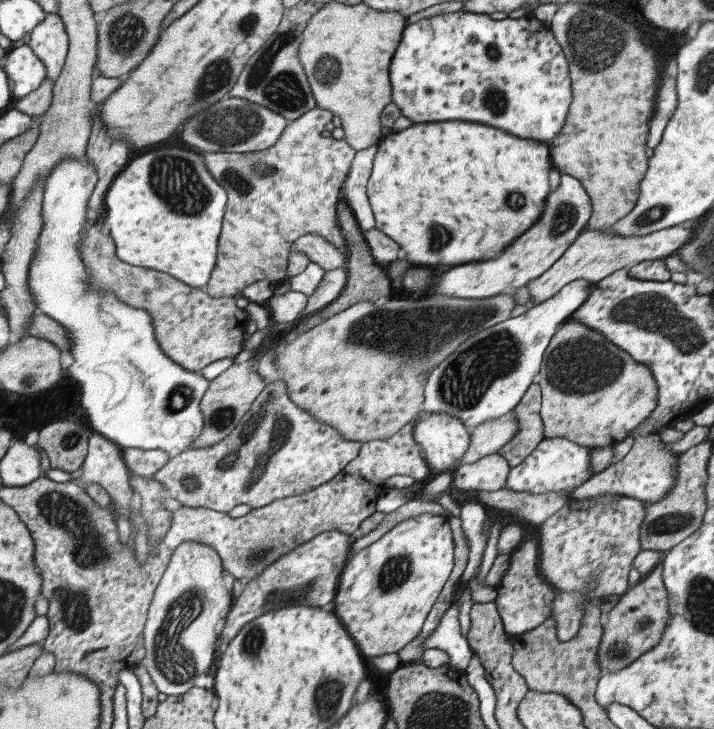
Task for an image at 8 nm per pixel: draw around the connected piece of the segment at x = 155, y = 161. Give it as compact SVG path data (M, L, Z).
M164 148L142 154L128 163L112 181L104 199L104 225L108 236L116 240L115 253L132 266L170 272L192 288L204 288L218 254L218 236L226 208L226 190L210 176L202 160L203 153Z

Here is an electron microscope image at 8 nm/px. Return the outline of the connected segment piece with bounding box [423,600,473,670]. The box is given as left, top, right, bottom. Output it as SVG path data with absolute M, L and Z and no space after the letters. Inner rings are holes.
M458 600L451 604L451 608L445 612L445 615L435 631L423 640L423 648L437 648L443 650L449 656L449 665L452 668L465 670L472 656L472 650L468 644L467 637L462 636L459 610L460 602Z

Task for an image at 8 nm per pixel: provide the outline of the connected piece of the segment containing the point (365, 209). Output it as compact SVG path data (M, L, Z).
M379 142L355 152L355 157L341 190L342 198L352 209L362 232L374 228L374 216L372 216L372 209L370 208L367 184L378 147Z

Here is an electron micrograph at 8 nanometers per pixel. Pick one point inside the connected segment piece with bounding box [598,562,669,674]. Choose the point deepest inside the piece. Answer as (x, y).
(634, 626)

